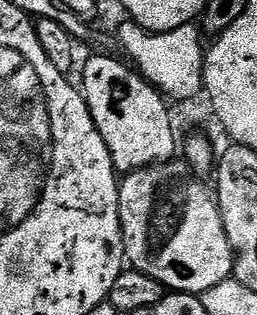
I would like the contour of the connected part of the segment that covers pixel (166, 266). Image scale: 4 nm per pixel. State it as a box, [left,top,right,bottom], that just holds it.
[118,162,234,294]

